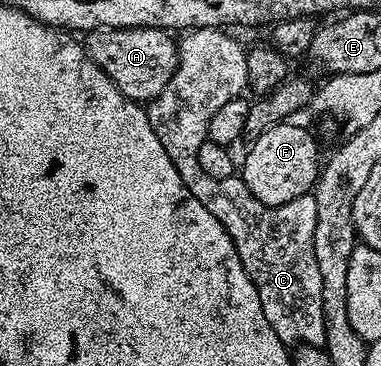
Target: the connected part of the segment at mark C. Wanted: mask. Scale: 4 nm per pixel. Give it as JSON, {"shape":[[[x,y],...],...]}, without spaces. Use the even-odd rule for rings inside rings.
{"shape":[[[195,27],[193,29],[187,30],[186,35],[183,39],[179,38],[177,40],[178,44],[178,64],[176,69],[172,73],[172,81],[168,81],[168,85],[164,85],[164,89],[157,95],[155,99],[149,100],[148,103],[148,114],[150,116],[150,124],[152,129],[156,129],[156,137],[160,137],[160,145],[164,145],[164,153],[168,153],[168,157],[172,157],[172,165],[176,165],[176,173],[180,173],[180,181],[184,181],[184,185],[188,185],[188,193],[192,193],[192,197],[196,197],[196,201],[200,201],[200,205],[204,205],[204,209],[208,209],[208,213],[212,213],[212,217],[216,217],[216,221],[220,221],[220,225],[224,225],[224,229],[228,233],[228,237],[232,237],[232,245],[236,245],[236,253],[240,253],[240,261],[244,265],[244,269],[248,273],[248,277],[252,281],[252,285],[256,285],[256,293],[260,293],[260,305],[264,305],[264,317],[268,317],[268,325],[272,325],[272,329],[276,329],[276,337],[280,337],[280,341],[285,343],[287,348],[293,349],[299,345],[303,347],[321,347],[325,348],[326,346],[326,334],[324,333],[324,297],[322,296],[322,278],[320,277],[320,269],[316,265],[316,249],[314,248],[314,238],[316,237],[316,201],[314,200],[313,194],[301,195],[296,197],[291,201],[291,203],[285,203],[284,205],[276,205],[275,207],[269,207],[264,205],[259,201],[253,193],[248,189],[248,185],[241,179],[241,177],[231,177],[229,179],[217,179],[216,177],[208,177],[208,173],[204,173],[204,169],[200,169],[200,161],[198,160],[198,150],[200,145],[204,142],[207,142],[208,136],[210,134],[210,122],[212,117],[216,117],[216,113],[226,104],[228,101],[239,98],[247,90],[250,78],[248,77],[248,61],[246,60],[247,48],[245,46],[241,47],[236,40],[233,39],[233,34],[227,33],[225,30],[219,29],[217,27]]]}

